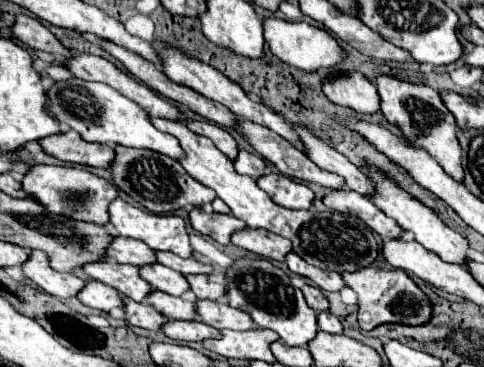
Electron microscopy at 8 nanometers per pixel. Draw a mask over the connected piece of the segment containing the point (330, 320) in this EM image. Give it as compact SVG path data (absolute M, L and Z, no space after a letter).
M328 311L318 315L318 327L320 327L322 331L326 331L326 333L332 333L332 335L342 333L342 323L340 323L332 313L328 313Z

